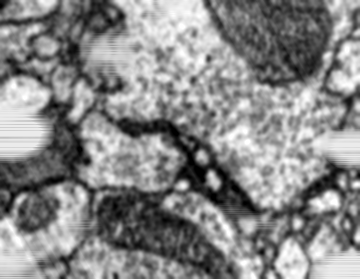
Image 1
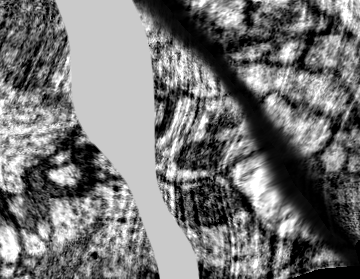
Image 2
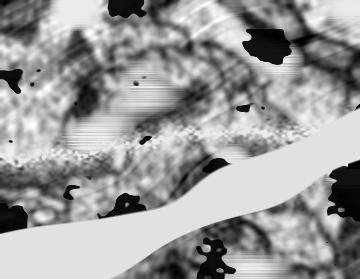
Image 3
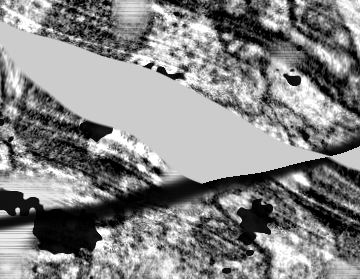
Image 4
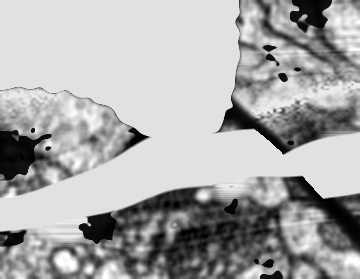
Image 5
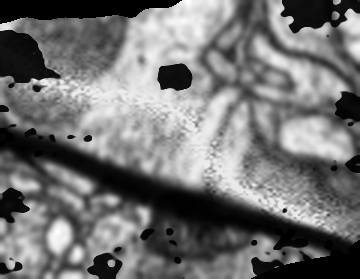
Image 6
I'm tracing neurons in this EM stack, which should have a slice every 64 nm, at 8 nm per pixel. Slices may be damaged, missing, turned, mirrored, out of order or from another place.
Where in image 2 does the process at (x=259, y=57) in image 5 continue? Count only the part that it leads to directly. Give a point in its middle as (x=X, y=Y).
(x=290, y=51)

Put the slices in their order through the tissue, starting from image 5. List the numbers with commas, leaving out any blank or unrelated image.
5, 6, 1, 2, 4, 3

